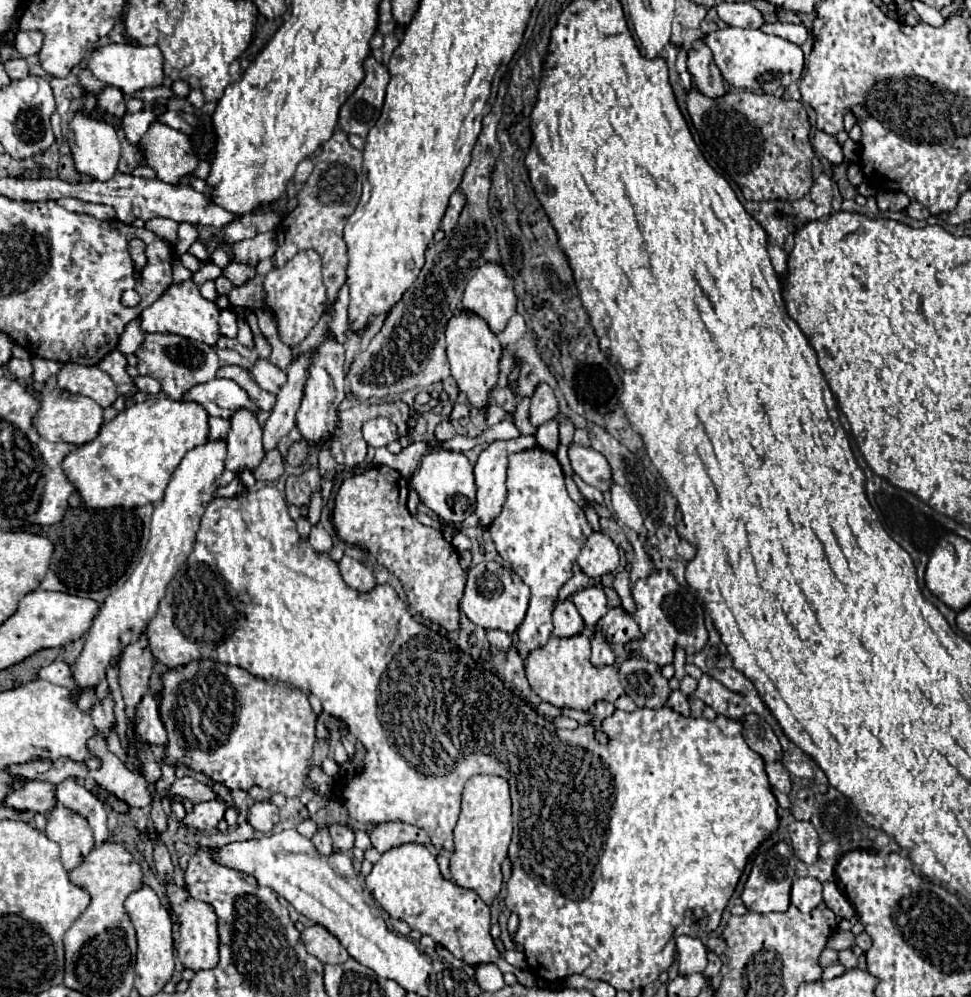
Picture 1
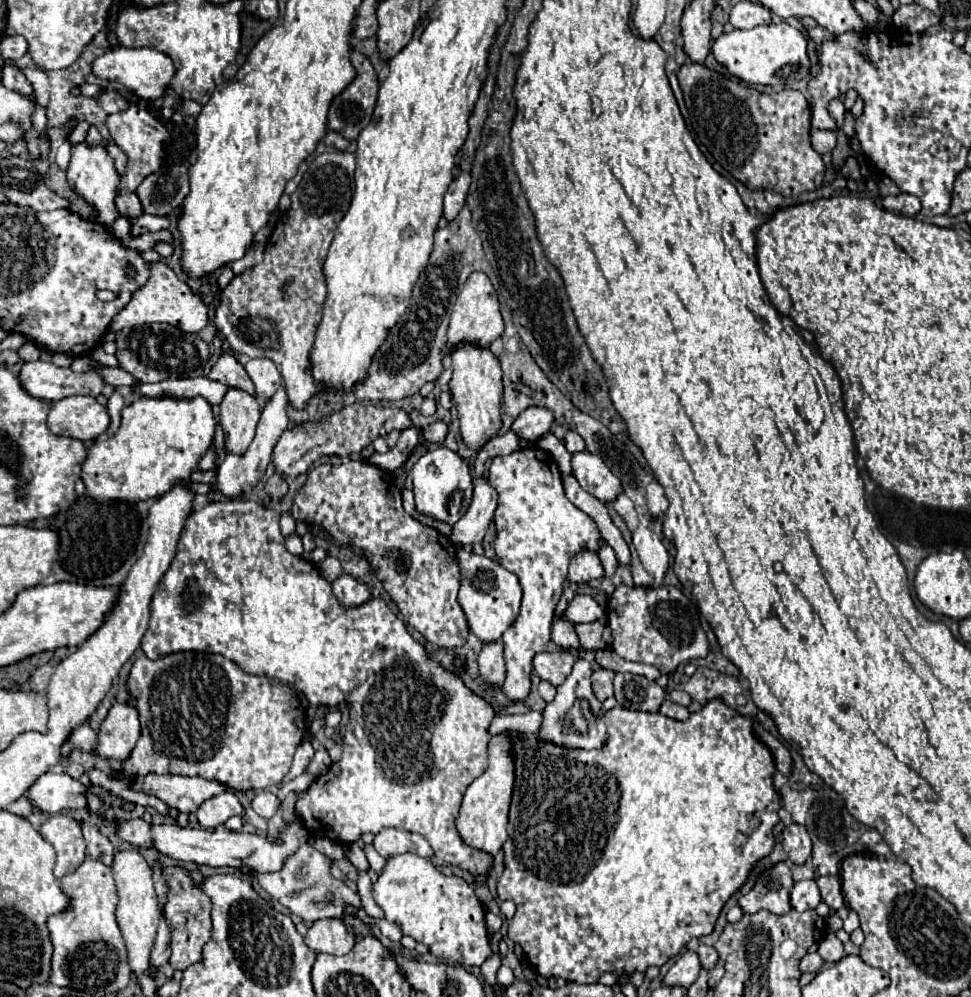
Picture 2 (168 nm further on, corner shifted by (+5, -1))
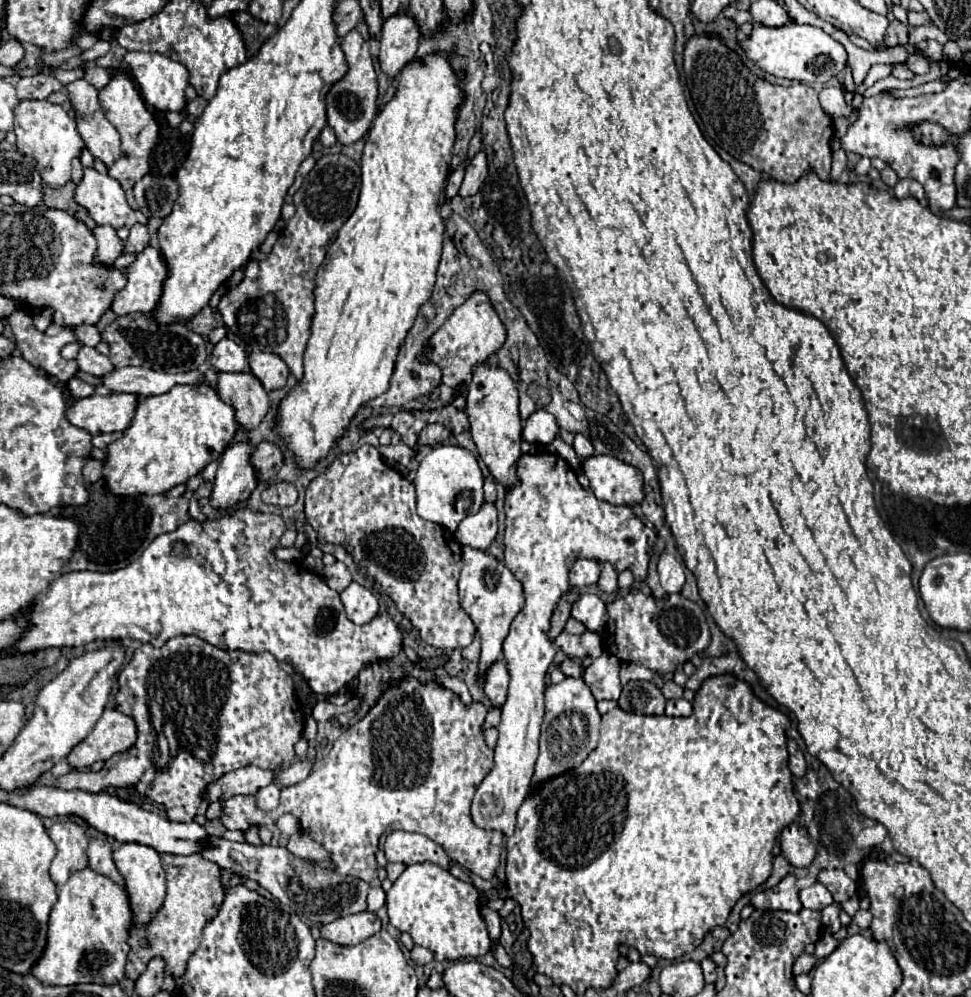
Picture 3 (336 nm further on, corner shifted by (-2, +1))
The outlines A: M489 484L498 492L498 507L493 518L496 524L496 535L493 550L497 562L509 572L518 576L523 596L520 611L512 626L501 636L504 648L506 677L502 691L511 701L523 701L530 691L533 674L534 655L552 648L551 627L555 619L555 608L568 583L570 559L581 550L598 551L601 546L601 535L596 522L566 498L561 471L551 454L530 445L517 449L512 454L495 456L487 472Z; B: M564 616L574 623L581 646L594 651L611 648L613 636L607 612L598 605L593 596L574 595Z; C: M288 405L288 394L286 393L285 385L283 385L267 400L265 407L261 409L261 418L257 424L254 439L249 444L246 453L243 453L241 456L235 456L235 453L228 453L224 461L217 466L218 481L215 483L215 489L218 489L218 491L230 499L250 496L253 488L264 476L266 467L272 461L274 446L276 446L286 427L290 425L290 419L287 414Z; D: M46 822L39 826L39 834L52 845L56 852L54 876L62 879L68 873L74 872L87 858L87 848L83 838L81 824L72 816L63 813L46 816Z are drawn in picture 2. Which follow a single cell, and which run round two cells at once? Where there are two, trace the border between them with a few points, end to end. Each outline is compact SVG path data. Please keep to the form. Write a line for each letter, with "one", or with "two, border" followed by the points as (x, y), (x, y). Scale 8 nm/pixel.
A: one
B: two, border (606, 616), (599, 617), (591, 622), (580, 622), (574, 625)
C: one
D: one

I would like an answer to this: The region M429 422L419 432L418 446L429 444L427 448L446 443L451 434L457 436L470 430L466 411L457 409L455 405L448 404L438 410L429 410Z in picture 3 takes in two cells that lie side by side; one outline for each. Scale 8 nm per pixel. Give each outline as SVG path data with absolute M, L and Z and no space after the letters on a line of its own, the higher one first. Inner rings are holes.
M448 404L440 407L438 410L429 410L429 423L439 423L446 426L447 430L451 431L454 436L470 430L470 424L466 411L457 409L455 405Z
M429 423L419 432L418 446L429 444L427 448L446 443L452 432L447 430L446 426L439 423Z

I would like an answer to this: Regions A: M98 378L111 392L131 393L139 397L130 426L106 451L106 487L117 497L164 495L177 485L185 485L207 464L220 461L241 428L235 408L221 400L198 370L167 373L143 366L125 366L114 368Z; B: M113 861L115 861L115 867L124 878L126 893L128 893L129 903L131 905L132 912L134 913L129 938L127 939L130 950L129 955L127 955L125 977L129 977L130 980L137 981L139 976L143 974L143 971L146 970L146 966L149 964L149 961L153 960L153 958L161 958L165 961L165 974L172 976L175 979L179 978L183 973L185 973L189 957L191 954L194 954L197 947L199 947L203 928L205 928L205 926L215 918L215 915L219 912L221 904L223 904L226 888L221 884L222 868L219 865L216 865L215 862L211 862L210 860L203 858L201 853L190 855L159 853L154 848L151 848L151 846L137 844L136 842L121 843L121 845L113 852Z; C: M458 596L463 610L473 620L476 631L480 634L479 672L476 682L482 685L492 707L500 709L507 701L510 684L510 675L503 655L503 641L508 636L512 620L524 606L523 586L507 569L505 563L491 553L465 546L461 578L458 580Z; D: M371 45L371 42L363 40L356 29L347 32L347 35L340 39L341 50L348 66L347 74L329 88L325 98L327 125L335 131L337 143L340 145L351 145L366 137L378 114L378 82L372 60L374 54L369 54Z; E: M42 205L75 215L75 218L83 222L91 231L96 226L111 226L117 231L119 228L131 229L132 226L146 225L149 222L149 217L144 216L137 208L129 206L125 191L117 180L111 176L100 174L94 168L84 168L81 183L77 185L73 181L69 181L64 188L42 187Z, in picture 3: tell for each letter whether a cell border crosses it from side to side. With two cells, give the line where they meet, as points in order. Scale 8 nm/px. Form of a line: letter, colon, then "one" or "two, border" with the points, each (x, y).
A: two, border (203, 381), (175, 384), (163, 393), (141, 396), (139, 398)
B: two, border (160, 853), (159, 859), (165, 874), (164, 900), (146, 923), (139, 922), (133, 918)
C: two, border (503, 659), (498, 659), (488, 668), (483, 685)
D: one
E: two, border (76, 185), (73, 198), (96, 225)

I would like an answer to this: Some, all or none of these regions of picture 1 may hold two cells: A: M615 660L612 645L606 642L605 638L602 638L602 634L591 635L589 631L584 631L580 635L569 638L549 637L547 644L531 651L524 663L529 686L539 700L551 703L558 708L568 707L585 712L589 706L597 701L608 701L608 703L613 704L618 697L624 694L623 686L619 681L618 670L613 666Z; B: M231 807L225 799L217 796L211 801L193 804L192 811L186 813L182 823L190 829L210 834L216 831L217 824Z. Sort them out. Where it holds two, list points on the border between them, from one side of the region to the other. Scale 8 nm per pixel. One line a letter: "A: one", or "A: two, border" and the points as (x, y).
A: two, border (591, 635), (589, 661), (597, 667), (606, 664), (612, 665)
B: one

